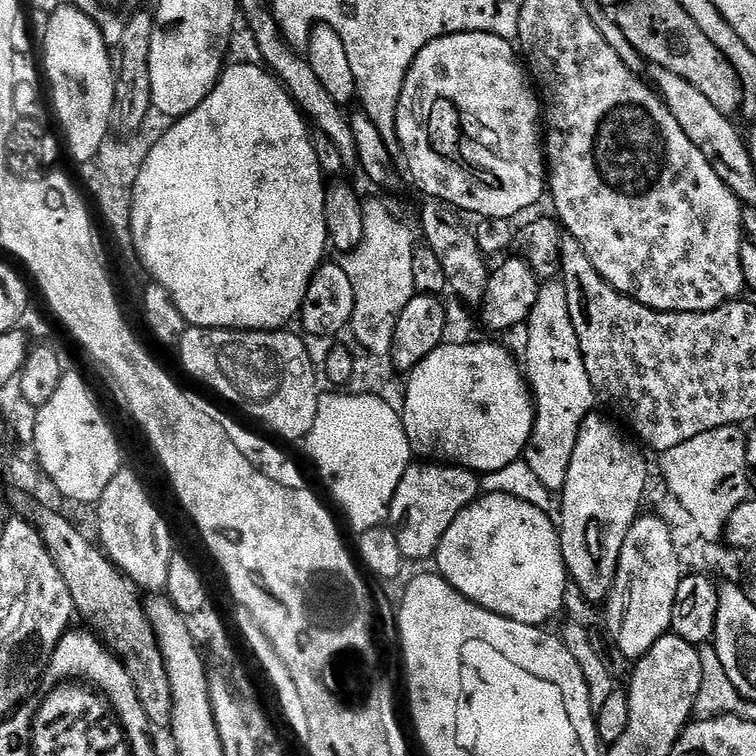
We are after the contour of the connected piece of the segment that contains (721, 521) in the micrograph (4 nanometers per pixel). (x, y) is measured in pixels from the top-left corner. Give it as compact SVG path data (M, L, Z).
M743 423L724 425L661 455L670 490L668 521L676 538L684 537L686 542L696 543L721 541L734 510L753 497L747 428Z

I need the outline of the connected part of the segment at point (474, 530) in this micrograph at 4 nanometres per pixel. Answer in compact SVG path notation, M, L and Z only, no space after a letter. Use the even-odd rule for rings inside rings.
M500 491L479 495L477 500L459 512L452 525L448 527L448 531L443 534L434 557L435 571L440 573L463 597L482 608L523 624L539 627L547 625L548 621L554 619L560 612L563 613L567 592L572 584L562 542L563 535L553 513L551 516L546 510L549 506L549 501L540 500L538 503L532 503ZM516 530L522 530L522 534L536 536L536 542L540 544L536 546L536 552L540 552L538 558L540 564L536 564L536 558L520 556L522 554L520 546L518 542L514 542L514 536L520 534Z

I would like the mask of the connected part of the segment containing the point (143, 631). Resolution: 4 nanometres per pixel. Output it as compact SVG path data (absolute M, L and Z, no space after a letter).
M93 544L90 548L64 548L62 555L63 563L60 572L69 590L74 590L71 596L76 596L74 604L79 617L84 618L86 620L84 622L88 623L93 631L106 641L108 648L121 657L121 661L126 665L135 681L137 692L139 692L140 700L147 712L151 727L158 732L168 732L171 728L172 708L170 682L155 632L153 628L148 628L150 624L146 624L146 620L144 620L147 614L144 610L144 602L139 588L130 578L126 577L115 563L108 559L97 545Z

